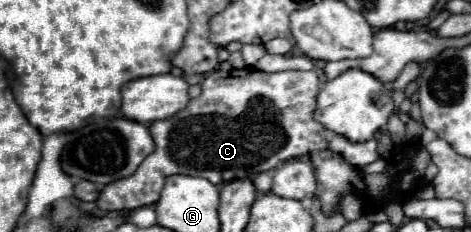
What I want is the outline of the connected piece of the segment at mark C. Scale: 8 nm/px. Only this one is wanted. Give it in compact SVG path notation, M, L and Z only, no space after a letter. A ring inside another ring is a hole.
M243 68L243 70L237 70L237 72L231 72L227 78L217 78L213 80L213 76L207 76L201 84L203 92L193 98L187 108L183 108L179 114L175 114L173 118L167 118L167 120L157 120L149 126L149 132L153 136L153 142L155 142L155 150L139 164L139 170L135 170L131 176L127 178L121 178L121 180L115 180L111 184L107 184L99 198L95 200L95 204L105 210L105 212L113 212L113 210L135 210L135 208L141 208L141 206L151 206L159 200L159 194L161 194L161 188L165 184L165 178L167 176L173 176L173 174L187 174L187 176L201 176L201 178L207 178L211 184L223 184L223 182L229 182L233 178L253 178L261 172L269 172L273 170L277 164L285 162L285 160L291 160L291 158L299 158L299 156L305 156L309 152L315 152L315 150L325 150L327 148L327 140L323 136L325 128L313 118L313 112L315 112L315 98L319 94L319 78L317 78L317 72L315 70L309 70L309 72L297 72L297 70L287 70L287 72L275 72L275 74L267 74L267 72L259 72L255 68Z

